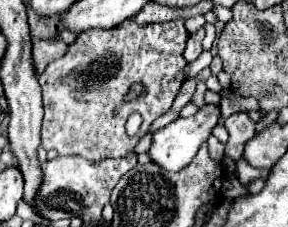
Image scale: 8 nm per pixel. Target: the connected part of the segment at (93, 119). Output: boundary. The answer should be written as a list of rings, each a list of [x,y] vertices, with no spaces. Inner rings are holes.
[[[126,19],[122,25],[112,29],[92,29],[92,31],[80,33],[76,41],[68,47],[64,57],[52,61],[46,67],[46,71],[38,77],[42,87],[42,101],[44,101],[42,147],[46,151],[56,149],[58,155],[84,155],[90,161],[102,161],[106,157],[118,159],[132,153],[140,137],[144,137],[150,131],[150,125],[172,107],[184,83],[184,67],[188,65],[188,61],[184,59],[186,39],[188,39],[188,31],[182,19],[176,19],[170,23],[146,23],[146,25],[138,25],[134,19]],[[136,81],[146,85],[146,95],[138,97],[136,101],[124,103],[124,107],[126,107],[126,117],[138,111],[144,117],[144,123],[136,137],[128,137],[122,125],[124,121],[116,121],[114,109],[116,109],[116,103],[124,101],[126,91]]]

